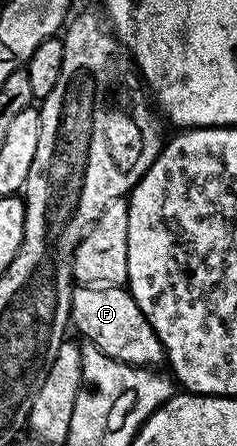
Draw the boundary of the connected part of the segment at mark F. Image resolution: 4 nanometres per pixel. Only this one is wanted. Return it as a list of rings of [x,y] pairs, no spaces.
[[[79,285],[71,293],[71,323],[87,338],[86,342],[92,347],[101,349],[118,363],[128,363],[130,367],[154,368],[155,363],[162,364],[165,356],[161,341],[153,333],[149,321],[141,313],[137,301],[131,292],[119,285]]]

